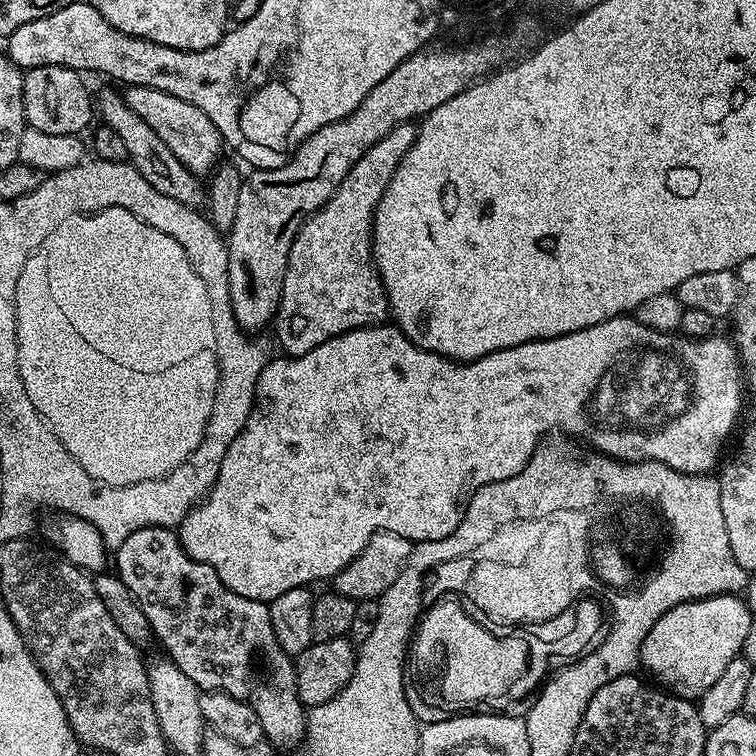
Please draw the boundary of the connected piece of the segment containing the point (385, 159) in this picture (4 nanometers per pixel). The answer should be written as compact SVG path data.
M412 122L396 124L390 134L374 142L374 146L370 146L370 150L366 150L362 158L354 162L350 174L342 178L336 193L313 212L298 230L288 255L282 298L274 317L276 336L287 355L301 356L314 350L314 346L341 336L344 332L367 328L369 324L383 324L389 319L388 295L380 271L376 268L376 261L372 259L372 219L394 170L416 140L416 129L417 125Z

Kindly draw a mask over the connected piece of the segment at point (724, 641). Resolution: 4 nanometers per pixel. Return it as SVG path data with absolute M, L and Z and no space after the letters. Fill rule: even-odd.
M736 594L708 596L705 600L688 600L685 604L666 610L658 618L658 622L650 626L640 647L640 664L648 667L647 675L657 685L663 686L674 696L683 696L686 700L695 701L714 684L715 679L722 674L722 670L730 666L732 659L741 655L746 633L750 630L753 618L754 614L748 605Z

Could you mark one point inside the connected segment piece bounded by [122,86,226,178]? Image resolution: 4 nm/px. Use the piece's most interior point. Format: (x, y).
(197, 143)

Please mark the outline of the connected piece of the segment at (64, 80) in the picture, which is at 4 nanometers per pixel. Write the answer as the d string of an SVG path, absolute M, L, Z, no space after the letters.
M38 66L37 68L30 68L24 72L24 118L29 128L37 128L46 134L70 134L71 136L80 136L83 133L83 128L87 129L94 120L94 96L88 93L88 88L84 85L85 77L77 72L75 68L67 68L66 66Z

